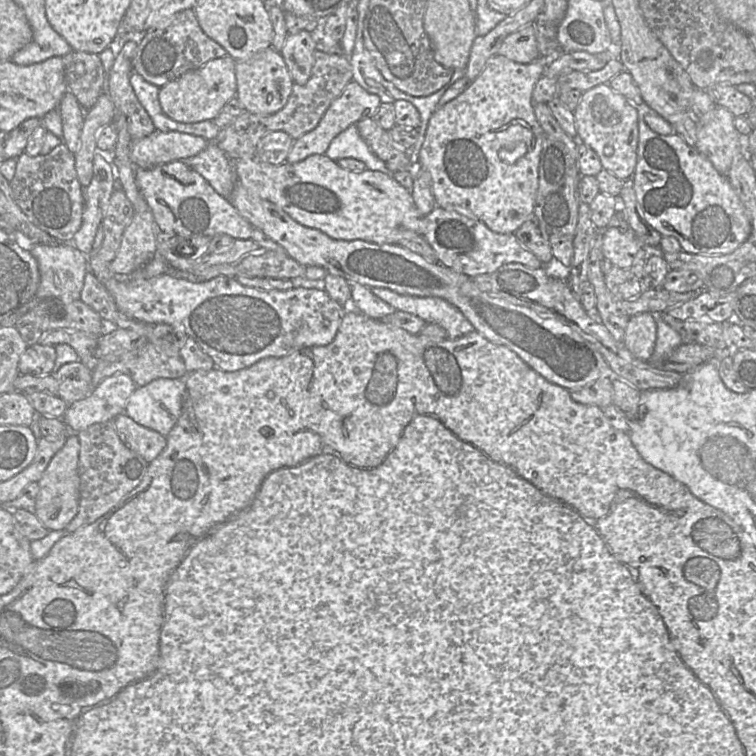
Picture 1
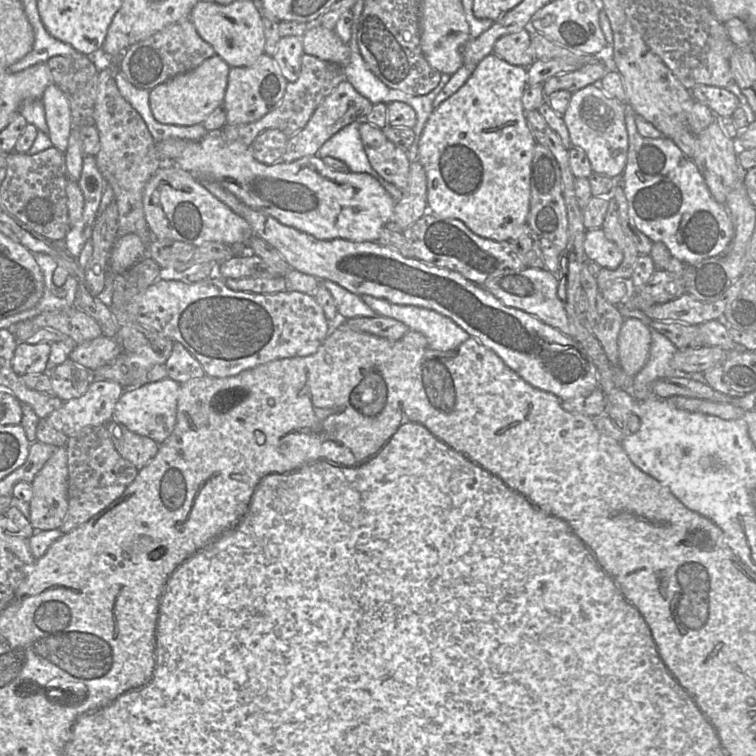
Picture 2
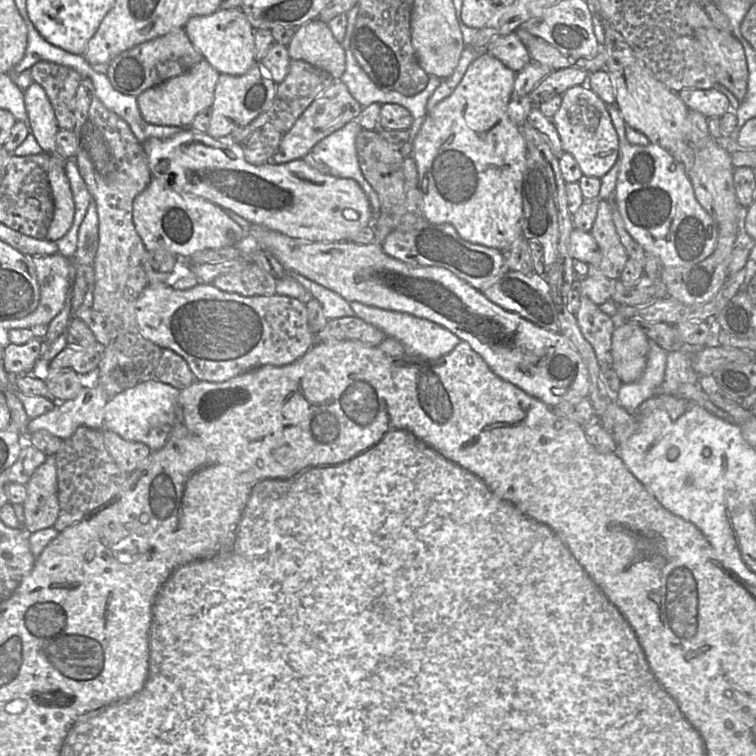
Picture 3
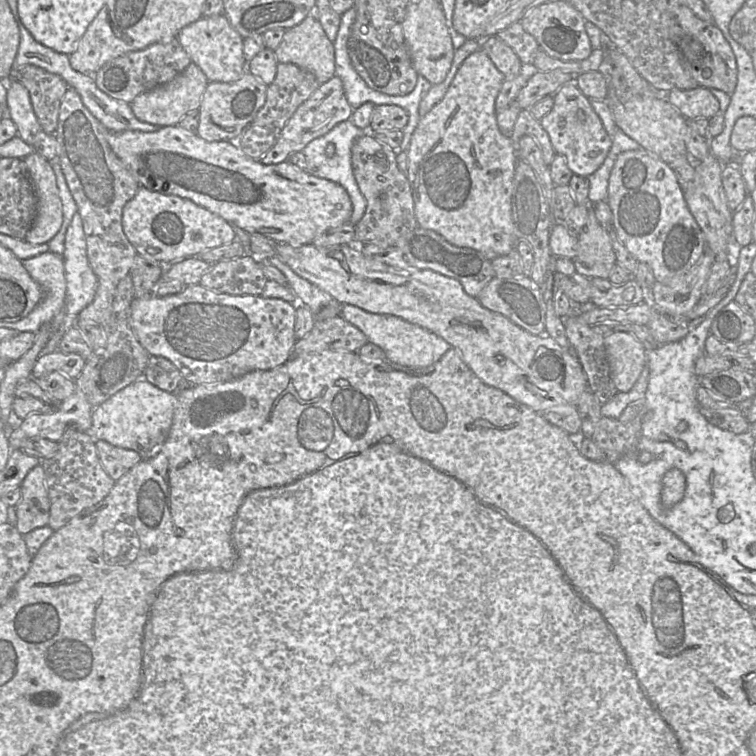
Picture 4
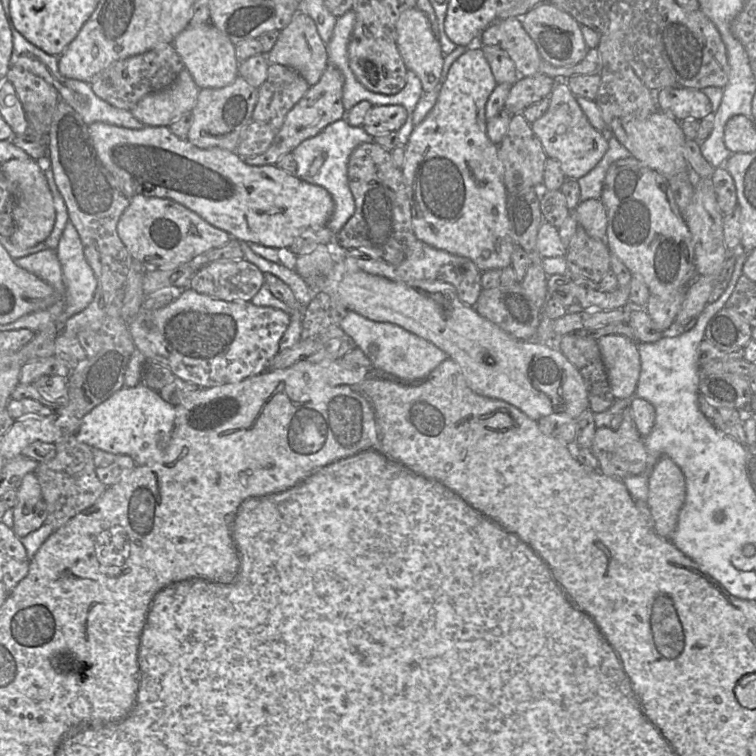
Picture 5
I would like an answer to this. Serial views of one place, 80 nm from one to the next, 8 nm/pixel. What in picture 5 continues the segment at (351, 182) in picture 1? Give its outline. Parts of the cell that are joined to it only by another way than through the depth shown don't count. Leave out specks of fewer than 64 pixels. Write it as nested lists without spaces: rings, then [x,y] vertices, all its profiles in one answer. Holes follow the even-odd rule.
[[[94,122],[88,125],[90,138],[102,165],[132,195],[175,201],[198,214],[212,226],[227,232],[231,239],[272,248],[289,248],[307,228],[326,227],[333,211],[331,194],[309,184],[276,165],[250,166],[236,151],[218,147],[201,149],[175,136],[166,126],[128,129]]]

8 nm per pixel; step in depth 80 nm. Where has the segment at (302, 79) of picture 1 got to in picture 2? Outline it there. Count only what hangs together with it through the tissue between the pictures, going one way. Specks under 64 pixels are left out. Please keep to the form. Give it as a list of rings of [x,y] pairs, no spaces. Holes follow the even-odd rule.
[[[290,36],[279,40],[272,57],[285,79],[288,82],[294,82],[299,77],[303,55],[302,37]]]

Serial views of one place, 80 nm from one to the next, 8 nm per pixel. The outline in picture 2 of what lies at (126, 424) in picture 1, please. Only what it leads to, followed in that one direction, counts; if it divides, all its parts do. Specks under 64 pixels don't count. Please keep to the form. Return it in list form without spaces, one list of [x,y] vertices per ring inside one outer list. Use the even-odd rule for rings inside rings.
[[[116,421],[108,422],[106,430],[117,452],[138,470],[148,464],[159,450],[157,442],[130,431]]]

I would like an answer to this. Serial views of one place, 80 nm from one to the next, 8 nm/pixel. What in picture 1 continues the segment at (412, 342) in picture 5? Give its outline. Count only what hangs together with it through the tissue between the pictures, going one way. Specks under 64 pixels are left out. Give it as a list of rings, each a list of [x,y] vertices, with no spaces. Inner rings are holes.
[[[386,288],[371,290],[397,311],[416,315],[427,324],[442,327],[447,332],[449,339],[459,338],[474,330],[461,311],[442,298],[400,295]]]

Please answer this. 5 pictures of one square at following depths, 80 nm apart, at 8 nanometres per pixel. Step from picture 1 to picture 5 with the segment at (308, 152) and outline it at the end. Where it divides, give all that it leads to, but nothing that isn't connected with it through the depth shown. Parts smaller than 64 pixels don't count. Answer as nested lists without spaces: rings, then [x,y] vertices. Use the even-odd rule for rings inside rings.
[[[328,65],[320,80],[311,86],[287,113],[269,148],[262,154],[243,158],[243,161],[250,166],[275,165],[283,155],[291,153],[304,140],[316,136],[333,122],[345,119],[347,111],[342,102],[343,84],[344,80],[340,71]]]

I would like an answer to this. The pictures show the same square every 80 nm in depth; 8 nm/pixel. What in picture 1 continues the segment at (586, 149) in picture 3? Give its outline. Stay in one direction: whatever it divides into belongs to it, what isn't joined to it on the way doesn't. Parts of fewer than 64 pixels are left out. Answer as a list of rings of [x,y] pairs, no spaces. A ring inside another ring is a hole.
[[[601,84],[583,92],[573,113],[578,141],[596,152],[604,170],[623,181],[630,179],[637,163],[639,110],[636,105],[608,84]]]

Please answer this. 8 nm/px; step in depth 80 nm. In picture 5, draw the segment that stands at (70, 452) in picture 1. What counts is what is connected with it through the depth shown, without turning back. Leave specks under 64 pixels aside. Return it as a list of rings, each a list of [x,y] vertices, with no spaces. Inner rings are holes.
[[[34,472],[27,473],[16,490],[17,502],[13,507],[13,531],[20,538],[35,531],[46,520],[46,504],[41,494],[41,488]]]

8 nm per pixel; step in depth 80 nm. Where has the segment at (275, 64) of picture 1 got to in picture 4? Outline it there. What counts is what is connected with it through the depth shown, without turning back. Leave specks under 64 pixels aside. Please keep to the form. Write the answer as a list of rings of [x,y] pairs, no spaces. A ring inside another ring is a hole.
[[[248,73],[235,82],[208,83],[198,109],[199,125],[196,134],[208,142],[230,141],[236,142],[242,132],[250,126],[266,99],[267,85]]]

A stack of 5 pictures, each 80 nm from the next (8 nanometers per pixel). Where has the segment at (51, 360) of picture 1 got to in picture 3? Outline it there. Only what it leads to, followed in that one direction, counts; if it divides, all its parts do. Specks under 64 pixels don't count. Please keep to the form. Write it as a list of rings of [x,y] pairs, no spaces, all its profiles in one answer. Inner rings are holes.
[[[39,337],[25,344],[7,345],[3,350],[3,366],[11,376],[31,374],[43,354],[43,342]]]

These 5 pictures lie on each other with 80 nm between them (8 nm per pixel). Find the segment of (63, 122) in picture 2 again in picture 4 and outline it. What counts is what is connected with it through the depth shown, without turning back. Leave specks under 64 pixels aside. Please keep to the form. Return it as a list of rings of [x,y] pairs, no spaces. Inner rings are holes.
[[[10,79],[5,106],[6,116],[17,128],[17,136],[32,145],[35,135],[43,130],[34,115],[29,94],[19,82]]]

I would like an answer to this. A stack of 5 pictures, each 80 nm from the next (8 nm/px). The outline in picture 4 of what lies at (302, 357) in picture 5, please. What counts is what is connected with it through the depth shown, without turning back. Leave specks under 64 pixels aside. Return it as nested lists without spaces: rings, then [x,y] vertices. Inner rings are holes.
[[[341,315],[316,321],[311,332],[297,340],[292,356],[321,353],[325,351],[357,352],[368,343],[367,336]]]

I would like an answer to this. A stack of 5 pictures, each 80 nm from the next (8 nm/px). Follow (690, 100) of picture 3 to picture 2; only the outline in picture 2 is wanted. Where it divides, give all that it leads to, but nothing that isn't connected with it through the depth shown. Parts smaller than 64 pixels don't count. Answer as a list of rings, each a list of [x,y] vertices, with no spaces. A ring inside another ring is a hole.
[[[697,85],[690,92],[693,100],[707,105],[716,117],[730,118],[740,105],[738,97],[724,87]]]

